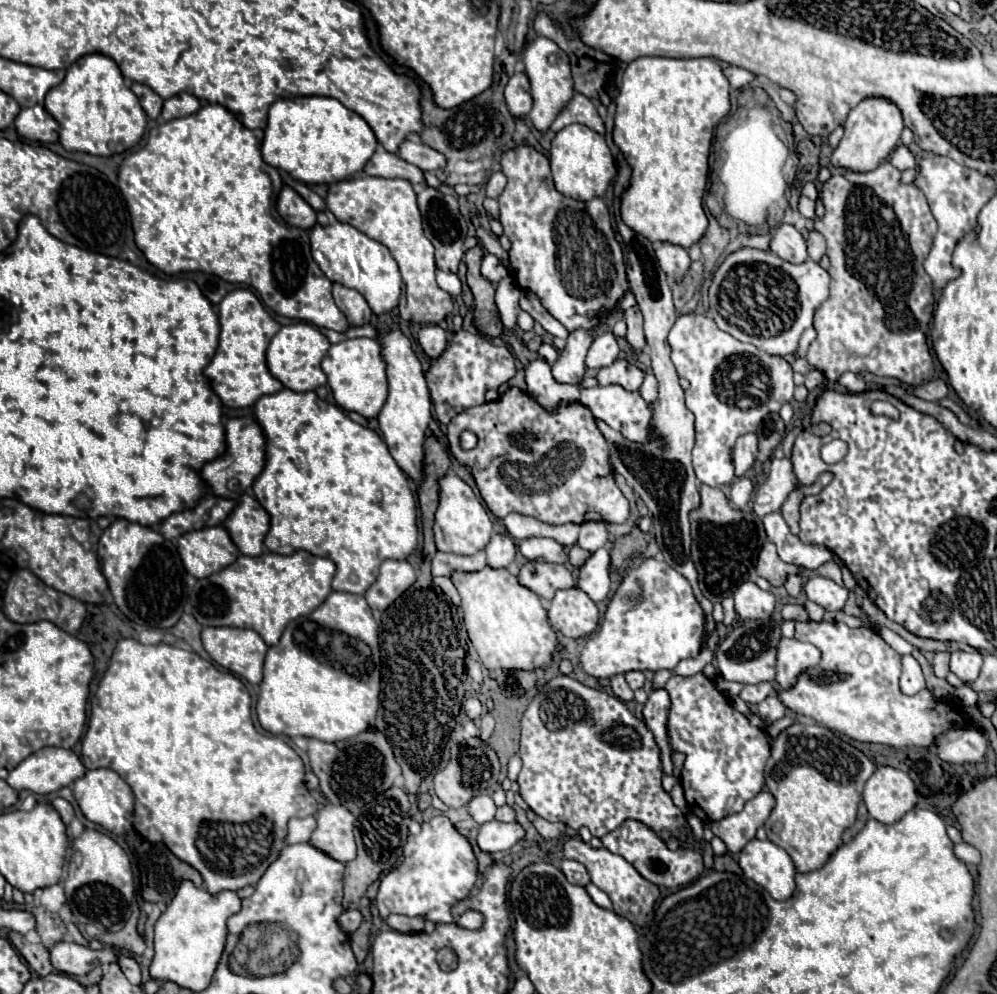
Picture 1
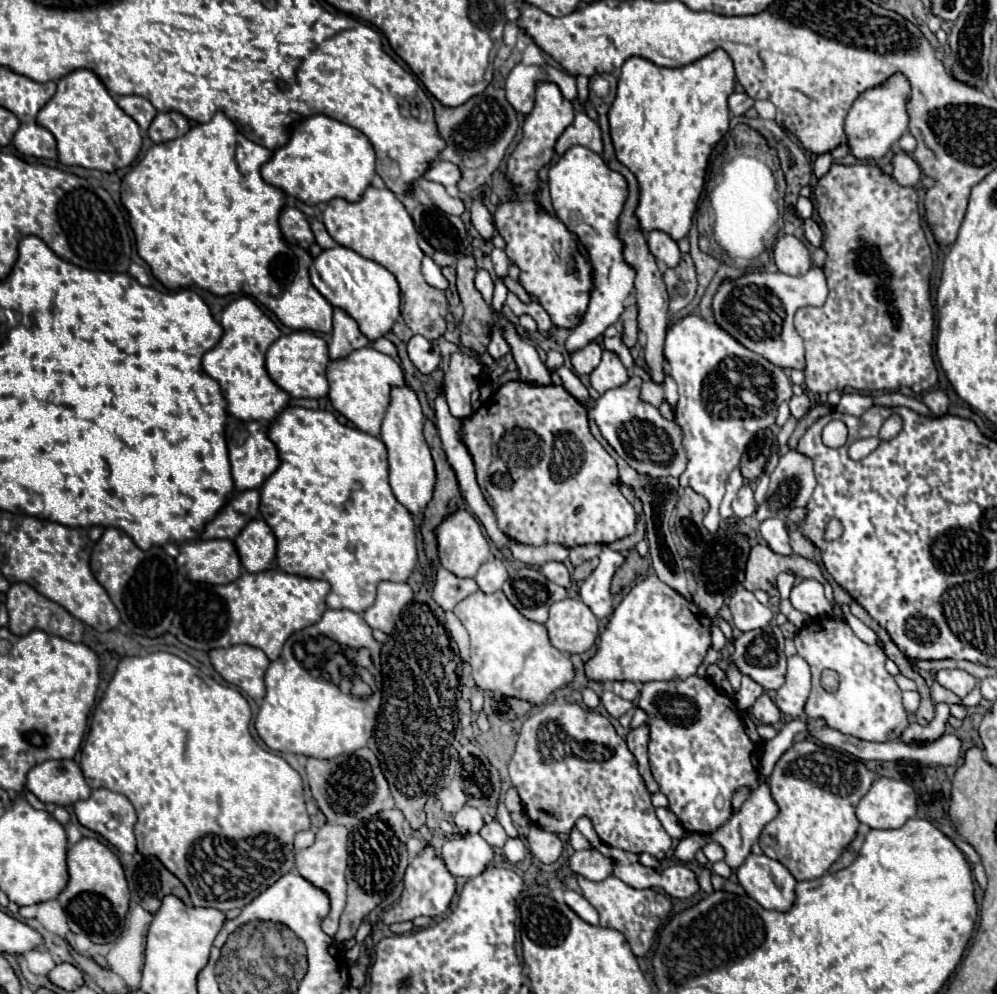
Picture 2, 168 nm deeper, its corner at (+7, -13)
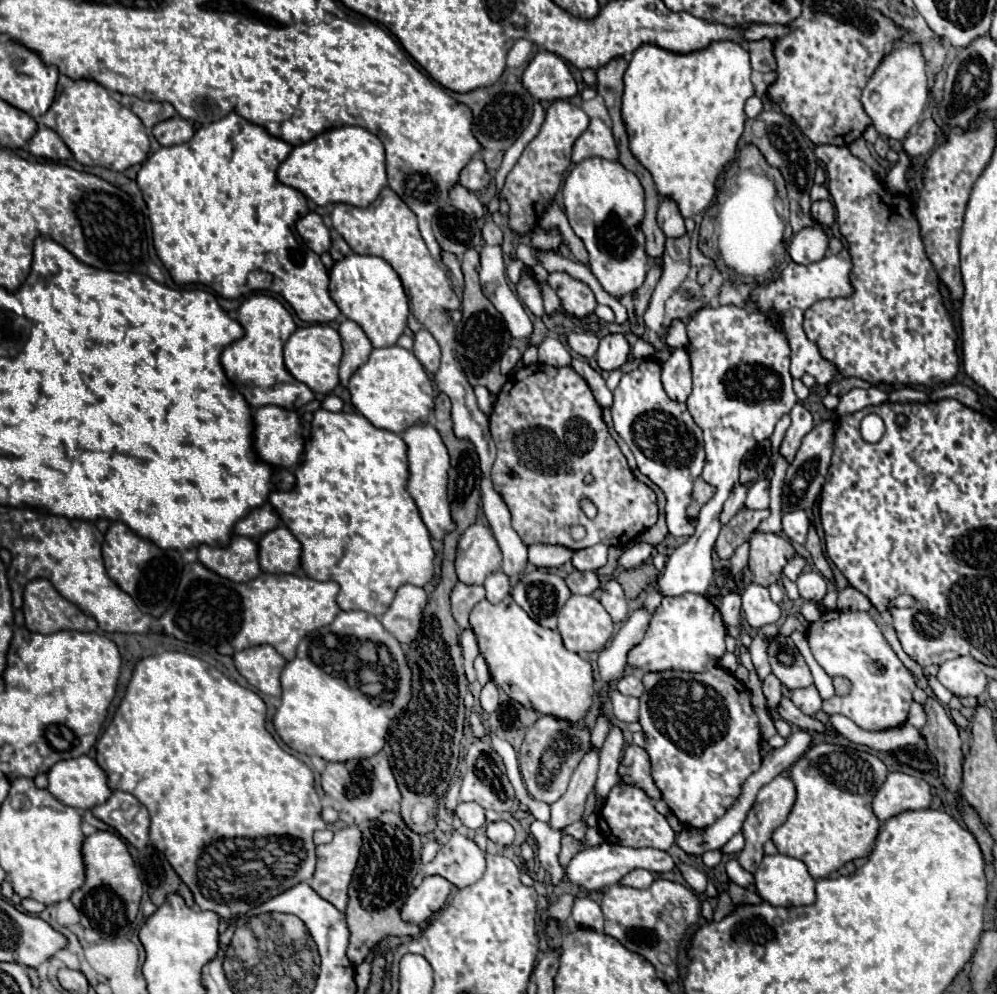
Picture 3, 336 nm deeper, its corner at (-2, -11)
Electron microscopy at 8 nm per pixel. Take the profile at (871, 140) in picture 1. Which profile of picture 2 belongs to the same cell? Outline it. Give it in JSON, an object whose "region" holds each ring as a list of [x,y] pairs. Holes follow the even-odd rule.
{"region":[[[893,75],[887,83],[861,93],[845,119],[845,133],[849,153],[859,161],[879,161],[893,143],[907,131],[905,101],[909,97],[909,81],[903,75]]]}

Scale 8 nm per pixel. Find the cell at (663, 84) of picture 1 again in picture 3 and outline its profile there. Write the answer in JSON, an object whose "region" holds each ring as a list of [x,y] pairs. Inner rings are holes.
{"region":[[[712,41],[708,47],[692,53],[672,53],[646,43],[632,53],[623,77],[621,99],[621,115],[628,129],[630,149],[652,173],[660,197],[674,197],[682,217],[694,217],[710,205],[716,193],[718,175],[736,155],[738,139],[748,119],[744,103],[754,95],[750,73],[750,55],[744,45],[734,41]]]}

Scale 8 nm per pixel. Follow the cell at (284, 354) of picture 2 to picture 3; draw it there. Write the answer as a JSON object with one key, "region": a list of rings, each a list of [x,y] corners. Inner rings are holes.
{"region":[[[306,325],[296,329],[296,333],[284,345],[286,369],[302,383],[306,383],[314,393],[326,395],[338,385],[338,365],[342,359],[342,341],[336,329],[330,325]]]}

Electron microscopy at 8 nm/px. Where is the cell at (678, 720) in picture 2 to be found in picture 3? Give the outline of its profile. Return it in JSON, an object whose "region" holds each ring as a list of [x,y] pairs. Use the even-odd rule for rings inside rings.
{"region":[[[720,667],[704,673],[662,671],[644,673],[644,693],[640,697],[640,725],[650,757],[650,775],[662,799],[684,827],[704,829],[718,821],[740,797],[744,781],[760,769],[760,723],[750,703],[750,691],[736,677]]]}

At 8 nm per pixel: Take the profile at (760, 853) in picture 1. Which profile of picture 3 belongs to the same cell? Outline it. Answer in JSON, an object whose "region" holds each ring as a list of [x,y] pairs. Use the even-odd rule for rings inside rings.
{"region":[[[764,855],[756,877],[756,889],[770,905],[792,907],[812,905],[816,901],[816,881],[810,877],[808,867],[800,859],[788,855]]]}

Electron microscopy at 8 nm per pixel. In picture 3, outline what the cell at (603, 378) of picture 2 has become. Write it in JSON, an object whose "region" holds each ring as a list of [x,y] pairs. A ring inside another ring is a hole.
{"region":[[[608,333],[600,339],[600,347],[596,351],[596,361],[600,369],[614,371],[628,361],[630,345],[622,333]]]}

